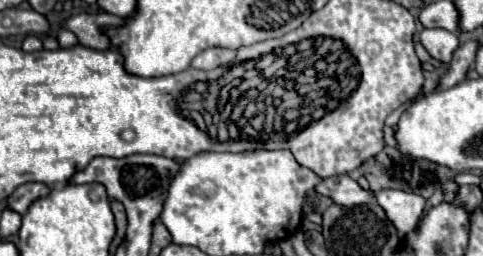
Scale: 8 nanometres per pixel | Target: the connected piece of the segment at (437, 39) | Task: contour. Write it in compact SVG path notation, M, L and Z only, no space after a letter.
M423 28L421 36L419 36L421 44L425 46L425 50L439 62L449 62L453 52L459 46L457 34L447 32L443 28Z

